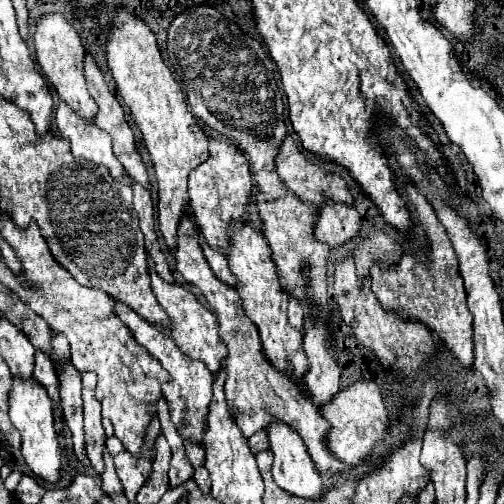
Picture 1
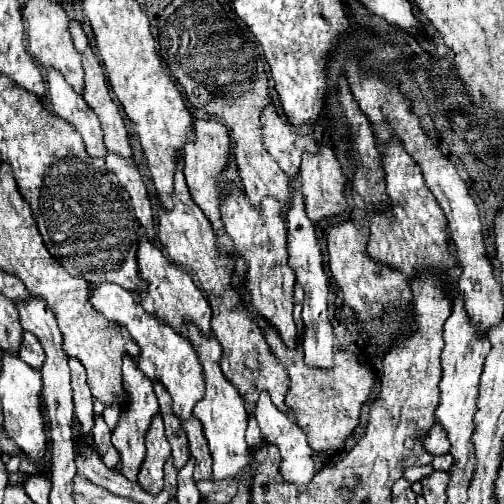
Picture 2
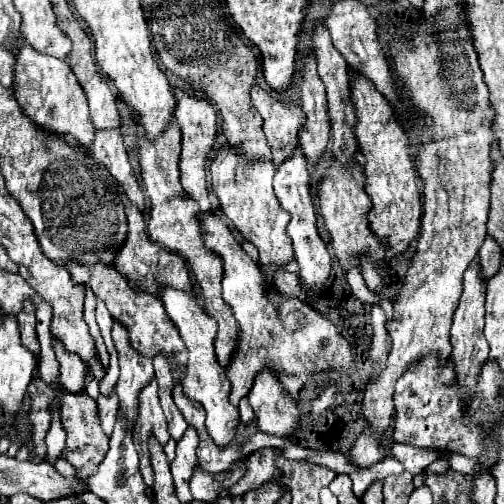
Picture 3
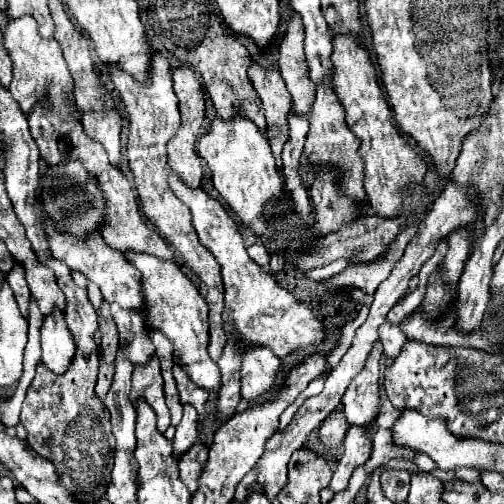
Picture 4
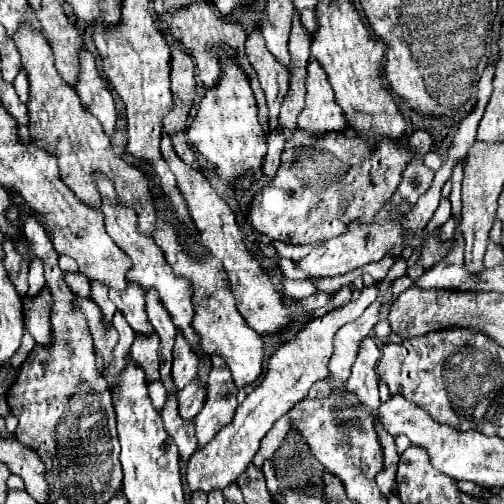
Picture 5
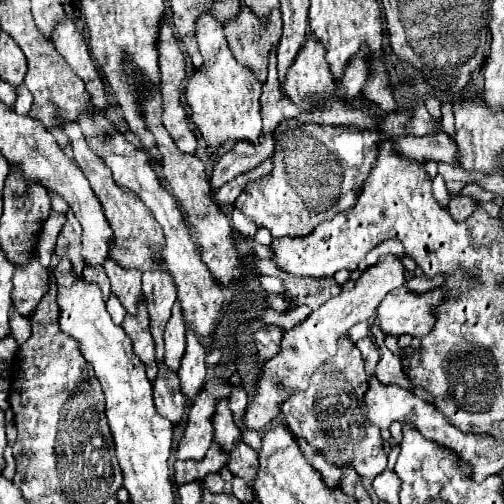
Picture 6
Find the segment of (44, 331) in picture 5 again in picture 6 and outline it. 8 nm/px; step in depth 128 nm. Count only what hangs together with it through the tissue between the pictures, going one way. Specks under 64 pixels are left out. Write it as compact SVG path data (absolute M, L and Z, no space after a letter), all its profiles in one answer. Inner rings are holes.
M36 254L32 256L32 264L28 268L16 268L14 272L14 308L20 316L30 318L36 310L42 296L48 292L48 272L40 266Z

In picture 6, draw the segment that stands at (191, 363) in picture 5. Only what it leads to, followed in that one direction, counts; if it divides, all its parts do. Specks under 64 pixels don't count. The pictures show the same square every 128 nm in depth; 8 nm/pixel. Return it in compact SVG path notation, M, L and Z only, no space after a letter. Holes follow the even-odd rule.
M180 304L172 310L172 320L164 328L164 344L166 344L166 364L170 370L178 372L184 350L186 350L186 330L184 330L184 314L180 312Z

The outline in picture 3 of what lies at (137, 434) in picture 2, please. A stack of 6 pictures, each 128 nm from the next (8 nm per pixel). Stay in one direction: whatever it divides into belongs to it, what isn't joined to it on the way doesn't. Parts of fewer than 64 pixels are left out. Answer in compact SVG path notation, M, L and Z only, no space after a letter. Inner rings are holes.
M114 324L112 338L120 356L120 380L116 384L116 394L120 400L118 416L130 422L130 430L138 420L138 396L144 386L148 386L154 378L152 360L144 360L144 356L136 356L132 346L128 344L128 336L124 336L124 328Z

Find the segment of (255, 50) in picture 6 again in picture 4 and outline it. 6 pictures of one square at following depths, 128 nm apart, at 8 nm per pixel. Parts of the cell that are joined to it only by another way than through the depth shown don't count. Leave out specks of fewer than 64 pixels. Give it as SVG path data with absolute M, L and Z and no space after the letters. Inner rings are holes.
M252 62L248 78L258 92L266 116L266 136L276 162L280 164L282 146L288 142L288 114L292 110L292 96L278 72L278 68L260 66Z

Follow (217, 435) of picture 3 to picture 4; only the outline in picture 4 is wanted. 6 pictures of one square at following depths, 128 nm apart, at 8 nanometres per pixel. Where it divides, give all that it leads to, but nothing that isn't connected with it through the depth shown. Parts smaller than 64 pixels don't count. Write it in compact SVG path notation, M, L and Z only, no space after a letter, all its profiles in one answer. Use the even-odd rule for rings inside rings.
M128 252L126 260L132 262L142 272L144 298L148 300L148 322L164 332L168 340L174 344L174 364L186 368L190 380L204 388L210 394L218 394L220 390L220 368L208 356L208 304L200 296L198 288L184 276L184 272L174 264L160 260L150 254Z

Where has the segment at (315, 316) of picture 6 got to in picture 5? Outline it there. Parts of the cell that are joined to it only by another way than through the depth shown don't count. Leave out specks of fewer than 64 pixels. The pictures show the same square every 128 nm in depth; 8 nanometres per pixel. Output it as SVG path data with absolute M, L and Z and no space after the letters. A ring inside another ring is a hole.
M376 286L362 288L358 300L350 300L344 308L332 310L312 322L308 322L302 330L294 334L294 338L282 344L274 356L268 360L268 372L264 380L246 396L246 400L236 408L236 416L228 426L224 426L204 448L200 448L188 462L186 482L190 490L210 492L210 490L224 490L226 486L234 484L238 476L248 468L262 438L274 426L274 422L284 416L294 404L298 404L314 382L328 376L328 362L334 354L334 336L336 332L356 320L370 304L376 300Z

